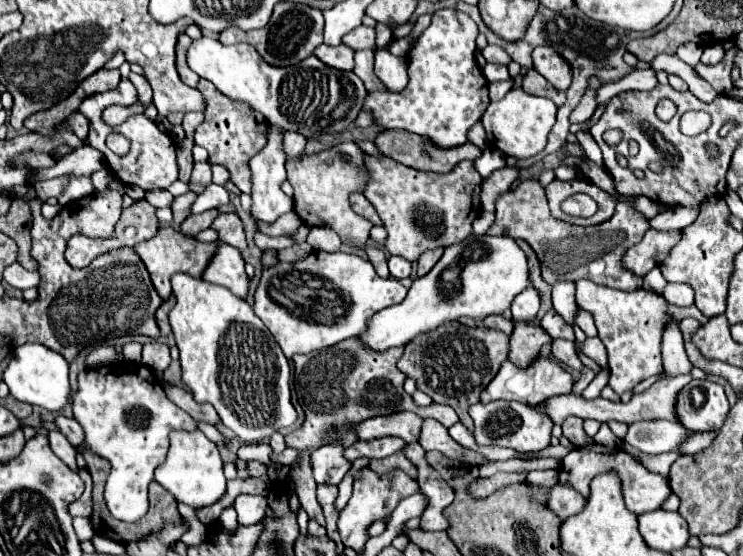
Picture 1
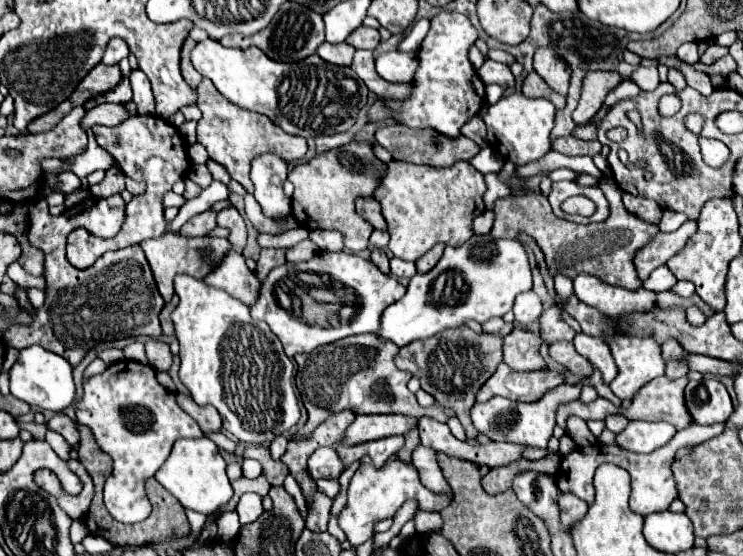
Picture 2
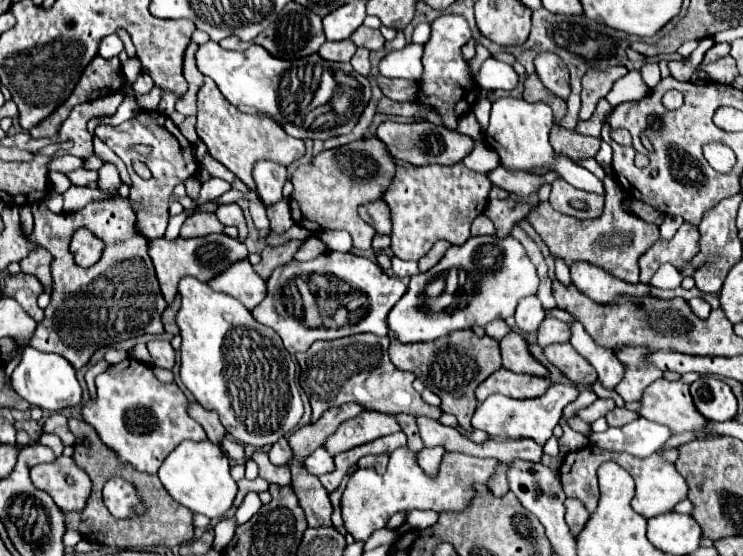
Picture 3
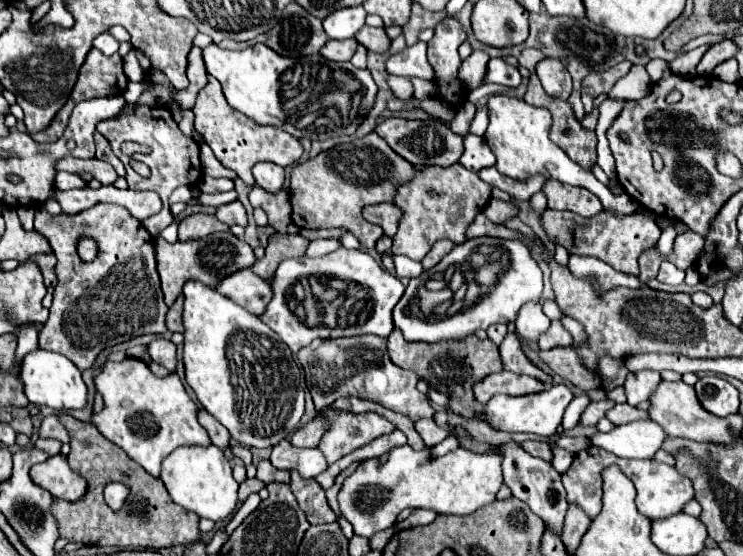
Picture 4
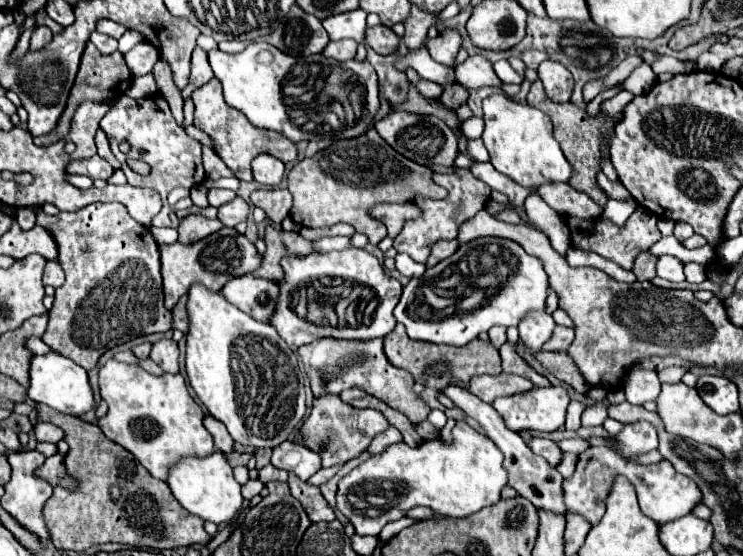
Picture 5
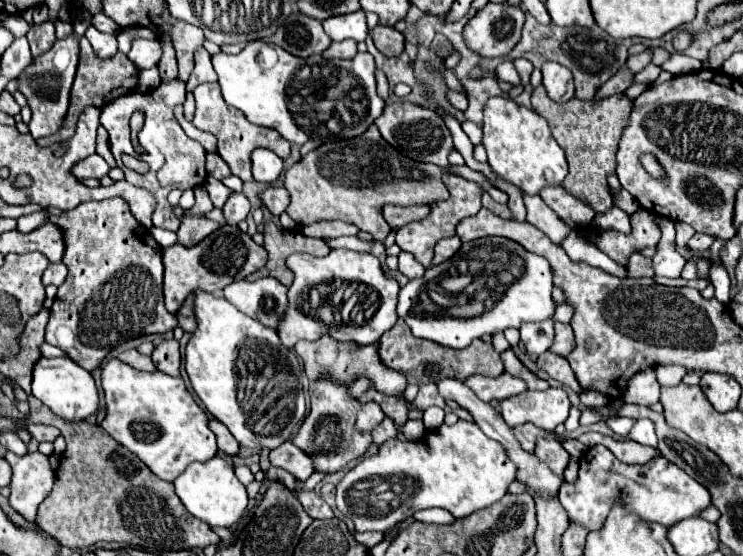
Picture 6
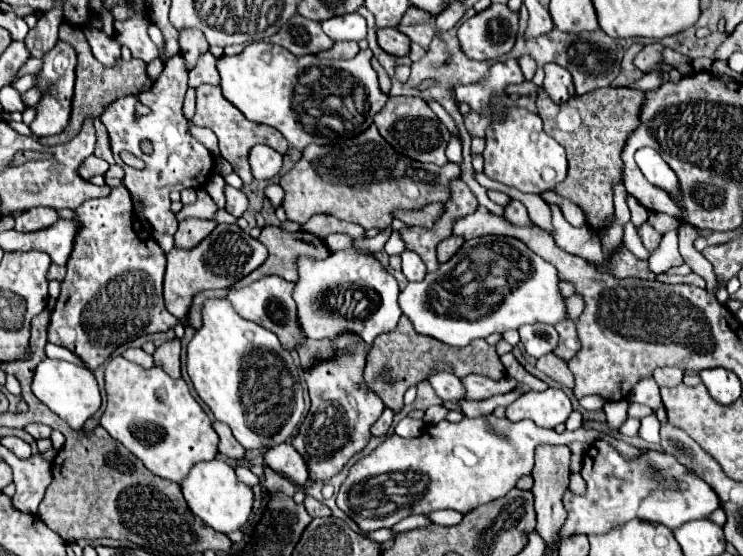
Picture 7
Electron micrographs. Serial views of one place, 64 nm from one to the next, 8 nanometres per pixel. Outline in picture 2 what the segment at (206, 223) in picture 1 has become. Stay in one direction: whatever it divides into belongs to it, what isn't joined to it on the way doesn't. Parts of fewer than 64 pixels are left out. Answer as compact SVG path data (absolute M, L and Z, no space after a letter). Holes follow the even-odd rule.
M208 210L208 212L202 212L194 218L190 218L182 228L180 228L180 234L190 238L190 236L206 236L210 234L214 228L216 228L216 212Z

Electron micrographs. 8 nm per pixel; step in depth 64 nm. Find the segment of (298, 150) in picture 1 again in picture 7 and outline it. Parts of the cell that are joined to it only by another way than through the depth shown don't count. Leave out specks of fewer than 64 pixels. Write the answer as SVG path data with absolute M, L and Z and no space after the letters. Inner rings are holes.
M204 84L204 86L196 88L196 114L192 118L192 124L210 128L218 136L218 146L220 146L222 158L232 164L234 172L242 178L244 186L248 186L253 180L250 166L248 166L248 152L254 144L268 144L268 146L276 148L280 154L284 154L288 148L288 142L284 140L284 136L280 136L280 132L276 132L276 128L246 120L246 116L232 102L228 102L222 96L222 90L218 86Z

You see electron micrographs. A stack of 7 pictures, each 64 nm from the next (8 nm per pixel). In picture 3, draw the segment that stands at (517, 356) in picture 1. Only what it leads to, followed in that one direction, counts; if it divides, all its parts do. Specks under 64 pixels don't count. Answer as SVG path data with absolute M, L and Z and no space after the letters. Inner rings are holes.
M510 330L500 340L500 350L502 350L502 366L506 370L532 374L532 376L540 376L540 378L550 376L550 372L532 358L532 354L528 352L528 342L516 330Z

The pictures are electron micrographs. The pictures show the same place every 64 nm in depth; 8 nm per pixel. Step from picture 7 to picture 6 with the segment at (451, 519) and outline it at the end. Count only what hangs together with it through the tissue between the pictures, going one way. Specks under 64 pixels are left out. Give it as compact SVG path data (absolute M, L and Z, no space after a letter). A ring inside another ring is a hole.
M442 508L420 510L414 514L414 518L422 520L422 522L432 522L432 524L452 524L456 520L448 510L442 510Z

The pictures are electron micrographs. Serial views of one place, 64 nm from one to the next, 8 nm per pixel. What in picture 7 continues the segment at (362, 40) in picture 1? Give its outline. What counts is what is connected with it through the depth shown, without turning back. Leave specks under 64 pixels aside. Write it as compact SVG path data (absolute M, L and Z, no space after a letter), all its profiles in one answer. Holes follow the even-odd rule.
M384 28L378 30L378 44L382 46L382 50L386 50L392 56L408 56L410 54L410 38L406 34L402 34L396 28Z

